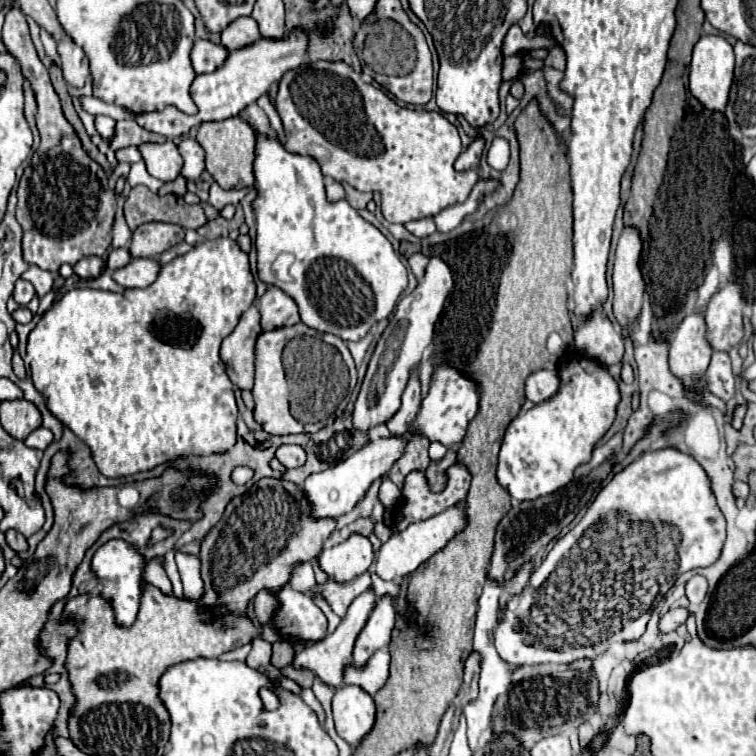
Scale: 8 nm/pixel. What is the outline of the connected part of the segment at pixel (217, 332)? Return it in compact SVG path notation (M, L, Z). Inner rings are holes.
M213 239L203 241L195 245L185 255L175 257L171 263L161 265L159 275L153 285L145 289L125 289L123 293L111 293L101 289L71 289L63 293L55 305L45 311L45 315L39 319L35 329L29 333L27 341L27 357L31 363L33 373L33 385L35 389L45 397L47 409L67 427L71 429L79 439L83 439L93 455L95 465L105 477L129 477L141 471L149 471L161 463L175 461L179 457L187 455L213 455L213 453L225 453L237 443L237 403L233 395L233 383L229 381L225 373L225 365L219 359L219 347L221 341L235 329L239 323L239 317L243 311L251 307L255 299L255 279L251 275L251 265L247 253L239 249L239 245L233 239ZM167 311L173 313L177 321L155 321L159 319L159 313ZM93 379L99 381L97 387L93 387Z

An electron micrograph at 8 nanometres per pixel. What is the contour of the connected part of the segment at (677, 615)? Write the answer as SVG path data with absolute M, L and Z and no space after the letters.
M679 607L679 609L669 609L661 619L659 619L659 631L661 633L671 633L675 631L681 623L687 621L687 609Z

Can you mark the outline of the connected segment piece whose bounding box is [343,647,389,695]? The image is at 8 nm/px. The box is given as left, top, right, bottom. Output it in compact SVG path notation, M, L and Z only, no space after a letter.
M387 647L379 649L363 667L347 665L343 671L343 681L351 685L359 685L371 695L375 695L389 677L389 651Z

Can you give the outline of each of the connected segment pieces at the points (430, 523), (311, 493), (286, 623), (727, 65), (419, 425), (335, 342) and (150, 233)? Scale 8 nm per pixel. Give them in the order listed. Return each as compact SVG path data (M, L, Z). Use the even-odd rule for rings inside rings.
M461 505L451 507L449 511L443 511L441 515L435 515L433 519L425 519L425 521L417 521L411 523L409 527L405 527L399 533L393 533L389 541L381 543L381 549L375 555L375 565L373 571L383 579L383 581L391 581L395 577L405 577L409 573L413 573L421 563L425 563L433 553L437 553L439 549L443 549L447 545L447 541L465 527L465 511Z
M389 437L389 439L375 439L371 443L367 443L361 451L357 451L355 455L351 455L349 459L321 471L321 473L313 473L305 479L303 483L303 493L309 499L313 511L311 517L313 519L323 519L323 517L331 517L337 519L343 513L351 511L357 501L365 495L365 491L369 489L369 485L375 479L381 479L385 473L389 473L389 469L393 467L393 463L403 455L407 437Z
M285 585L277 599L279 607L271 623L283 639L307 643L327 637L327 617L309 595Z
M701 35L693 49L693 61L691 61L691 75L689 75L689 87L691 93L711 111L725 111L725 103L729 97L729 87L733 81L733 65L735 55L731 43L721 35Z
M439 365L431 381L429 395L423 399L419 415L413 421L413 429L419 429L423 435L429 437L429 441L439 441L443 445L459 445L461 439L465 437L469 421L477 413L477 407L479 407L477 385L471 379L465 379L457 369Z
M301 323L263 331L255 345L255 421L271 435L315 433L323 429L345 399L353 369L356 365L347 344L333 334L319 333ZM291 341L293 357L285 357L283 365L283 351Z
M143 223L133 231L131 239L131 257L135 259L151 259L169 247L181 243L185 231L179 225L171 223Z

